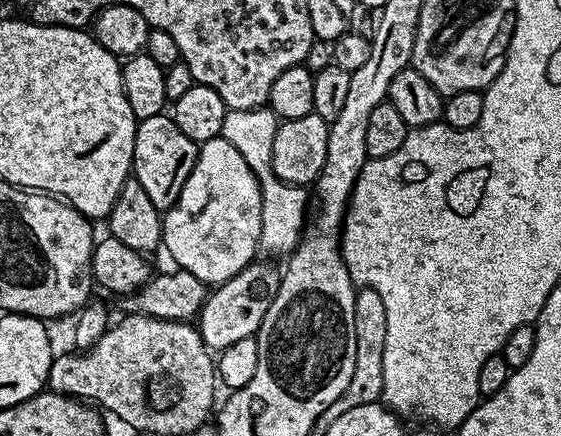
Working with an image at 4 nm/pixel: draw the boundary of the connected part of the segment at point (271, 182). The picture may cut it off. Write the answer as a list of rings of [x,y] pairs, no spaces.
[[[263,106],[252,110],[229,110],[224,118],[222,136],[240,154],[244,154],[244,162],[256,174],[258,185],[260,186],[260,198],[262,199],[262,209],[260,210],[260,238],[261,247],[266,248],[276,255],[285,257],[293,252],[297,246],[300,233],[304,228],[304,221],[308,216],[308,192],[305,187],[297,184],[286,184],[283,180],[278,180],[272,170],[272,138],[276,127],[276,117],[269,107]]]

